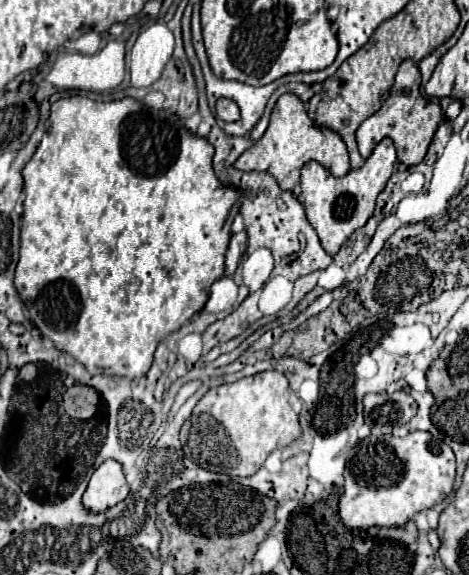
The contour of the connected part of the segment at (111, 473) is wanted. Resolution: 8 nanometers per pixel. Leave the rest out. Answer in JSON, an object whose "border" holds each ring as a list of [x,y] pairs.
{"border":[[[106,460],[102,466],[92,474],[90,484],[82,496],[82,502],[92,512],[102,512],[110,506],[116,506],[122,502],[130,492],[130,486],[126,482],[122,464],[116,460]]]}

